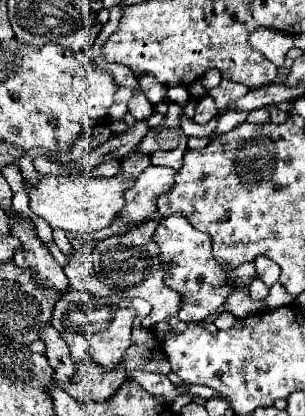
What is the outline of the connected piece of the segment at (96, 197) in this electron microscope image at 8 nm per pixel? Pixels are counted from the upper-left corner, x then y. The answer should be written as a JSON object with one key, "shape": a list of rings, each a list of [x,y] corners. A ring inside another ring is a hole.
{"shape":[[[137,148],[133,152],[129,152],[123,158],[123,172],[111,180],[107,178],[87,178],[83,184],[79,184],[79,188],[75,188],[75,176],[53,176],[53,188],[51,188],[51,176],[41,176],[35,184],[23,182],[25,192],[29,194],[29,208],[43,218],[53,230],[61,228],[65,232],[81,232],[81,234],[89,234],[95,230],[101,230],[105,226],[109,226],[117,212],[121,210],[125,198],[125,188],[123,188],[123,178],[133,176],[137,178],[147,166],[149,166],[149,158],[141,152],[137,152]],[[69,180],[69,186],[67,186]]]}

